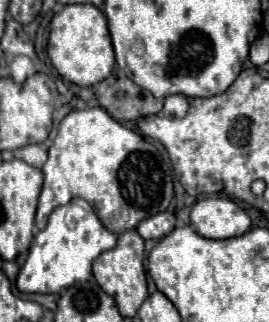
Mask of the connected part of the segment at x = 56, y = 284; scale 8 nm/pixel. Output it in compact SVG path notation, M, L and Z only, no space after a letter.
M74 198L66 206L58 206L50 214L46 228L34 236L16 286L23 293L56 294L62 288L70 288L70 284L86 282L92 276L92 262L102 252L114 248L116 240L118 236L102 226L92 206L82 198Z

